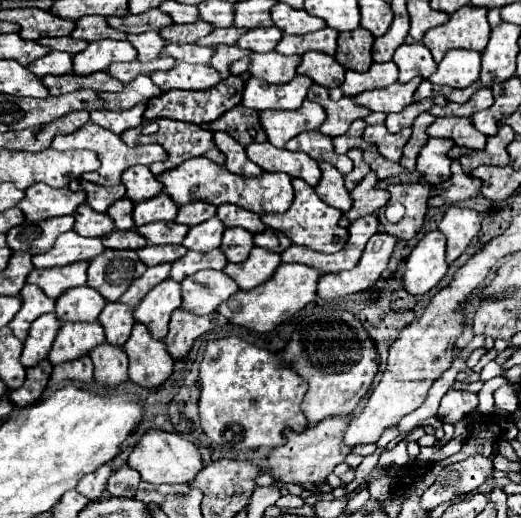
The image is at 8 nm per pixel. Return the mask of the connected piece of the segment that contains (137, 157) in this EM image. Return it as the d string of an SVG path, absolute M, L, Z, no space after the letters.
M88 121L80 131L74 131L70 135L58 135L52 141L52 147L54 149L94 149L94 153L98 153L98 159L102 163L100 171L84 173L82 179L86 179L90 183L96 183L96 185L104 185L104 187L118 185L122 173L128 167L134 167L134 165L152 165L154 161L164 161L166 159L166 151L160 145L136 145L136 147L128 147L118 135L114 135L112 131L106 131L106 129L98 127L98 125L94 125L92 121Z

